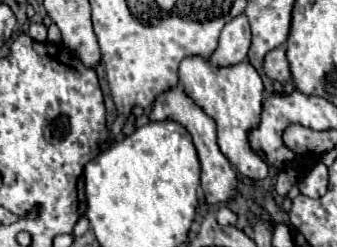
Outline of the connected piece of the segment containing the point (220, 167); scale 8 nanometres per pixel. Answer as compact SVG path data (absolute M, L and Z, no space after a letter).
M182 87L164 91L162 95L158 95L152 113L150 113L152 121L176 121L180 125L184 125L188 129L188 133L194 139L198 157L200 157L200 165L202 165L202 193L204 193L204 201L208 205L216 205L216 203L226 203L230 199L234 199L236 195L236 183L238 183L238 173L234 171L234 167L230 165L230 161L222 155L222 151L218 149L216 143L216 123L214 119L210 119L184 91Z

